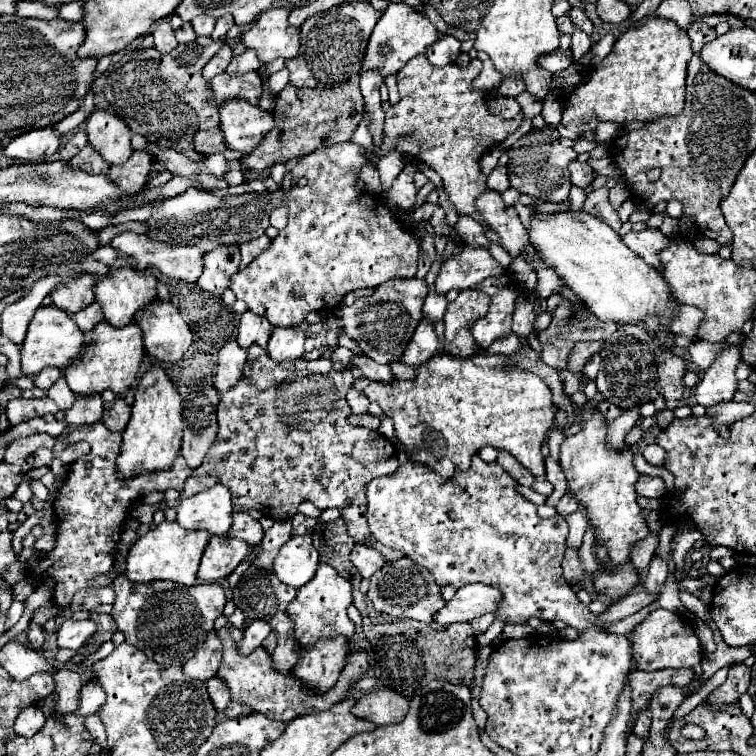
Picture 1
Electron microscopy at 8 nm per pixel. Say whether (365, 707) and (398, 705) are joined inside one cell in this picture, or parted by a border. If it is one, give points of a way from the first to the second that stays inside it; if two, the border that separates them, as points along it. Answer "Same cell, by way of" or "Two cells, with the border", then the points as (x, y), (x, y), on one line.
Same cell, by way of (372, 711)

